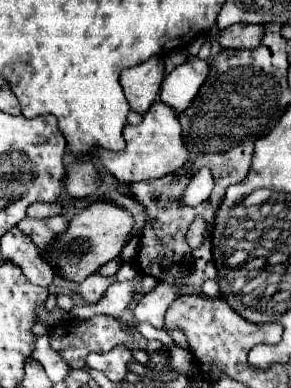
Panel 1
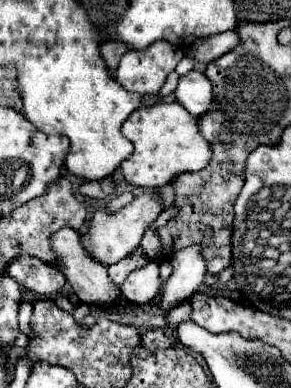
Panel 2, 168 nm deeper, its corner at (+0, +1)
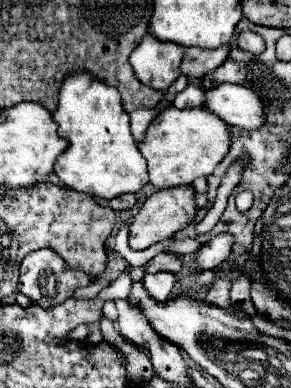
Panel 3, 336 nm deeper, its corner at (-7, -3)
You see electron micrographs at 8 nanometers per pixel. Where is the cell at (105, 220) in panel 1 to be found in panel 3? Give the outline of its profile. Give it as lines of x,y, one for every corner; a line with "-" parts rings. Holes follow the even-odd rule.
192,185
156,191
152,197
148,197
144,201
142,211
132,221
132,227
130,227
130,247
132,249
148,249
150,245
156,245
160,241
172,239
178,231
182,231
184,227
188,227
194,221
196,213
198,213
196,191
192,189

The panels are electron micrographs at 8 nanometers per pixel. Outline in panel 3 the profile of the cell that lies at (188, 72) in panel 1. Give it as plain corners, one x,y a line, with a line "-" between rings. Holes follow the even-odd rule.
224,83
206,91
206,97
206,107
230,127
260,129
264,125
264,105
250,87

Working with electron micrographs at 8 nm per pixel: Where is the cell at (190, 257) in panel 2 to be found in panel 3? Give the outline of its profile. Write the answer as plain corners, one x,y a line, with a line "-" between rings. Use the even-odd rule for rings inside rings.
220,233
216,235
214,239
210,239
202,251
198,253
196,257
196,267
202,267
202,269
214,269
218,265
222,265
230,255
232,255
232,235
228,233

